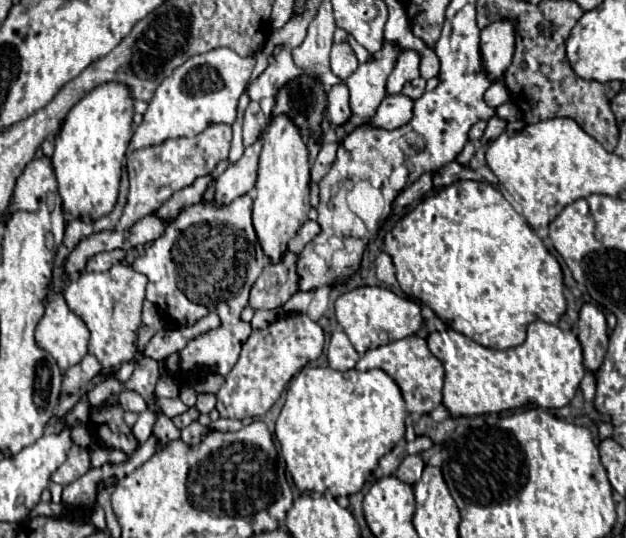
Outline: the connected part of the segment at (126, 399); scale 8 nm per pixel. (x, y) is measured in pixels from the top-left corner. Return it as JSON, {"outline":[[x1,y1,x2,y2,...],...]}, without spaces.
{"outline":[[125,390,119,394,119,402,123,406,123,410,131,410,135,414,141,414,143,410,147,410,147,404,145,400,137,394,137,392,131,392,131,390]]}

